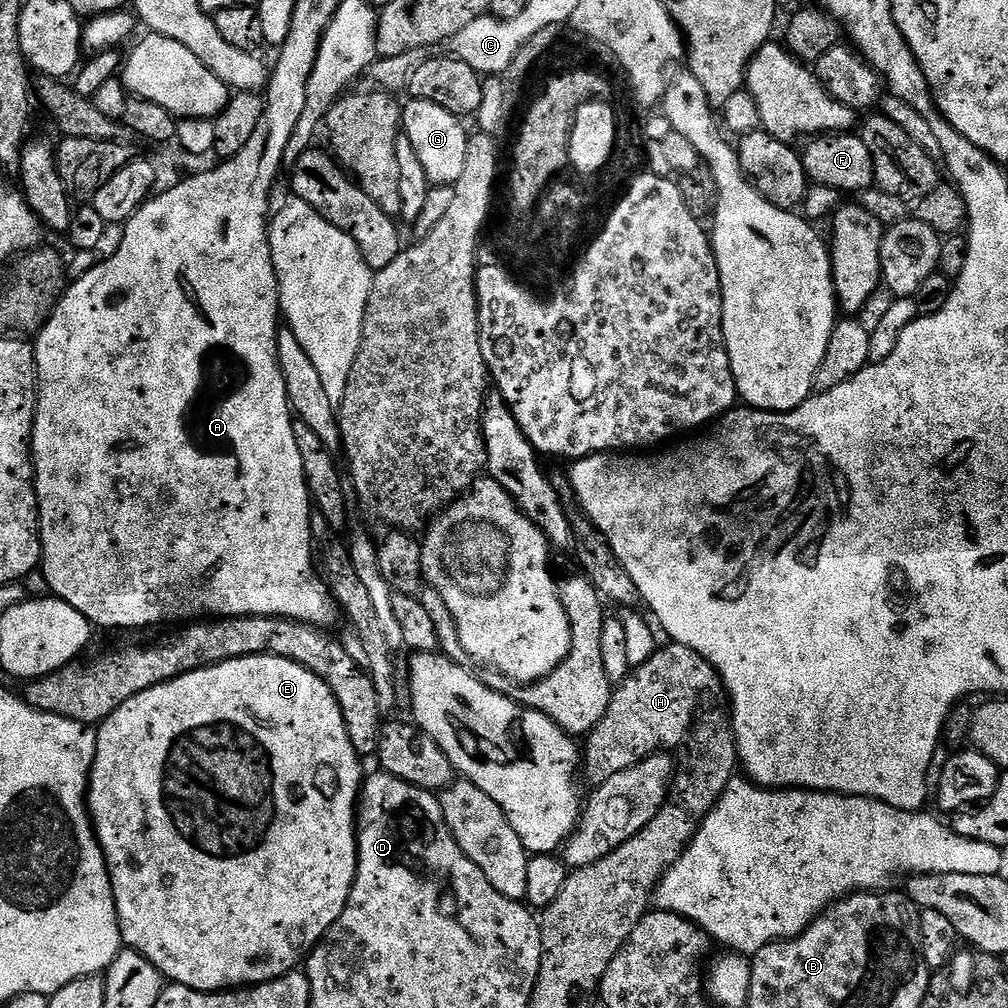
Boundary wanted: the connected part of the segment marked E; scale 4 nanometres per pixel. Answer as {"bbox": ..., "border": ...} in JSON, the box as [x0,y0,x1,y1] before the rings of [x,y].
{"bbox":[86,656,366,992],"border":[[[247,656],[234,658],[209,668],[199,668],[193,672],[182,674],[173,680],[162,682],[158,686],[150,686],[150,690],[142,690],[142,694],[134,694],[130,702],[122,702],[114,714],[110,714],[95,729],[96,753],[92,769],[88,775],[88,795],[86,803],[88,815],[92,822],[92,830],[96,833],[96,841],[104,855],[108,867],[108,877],[112,883],[112,893],[116,903],[116,917],[120,923],[120,939],[131,951],[142,954],[163,974],[165,981],[192,988],[195,992],[219,992],[221,990],[239,990],[253,984],[265,984],[287,972],[299,969],[306,957],[323,936],[338,922],[346,902],[350,898],[350,890],[356,877],[356,805],[360,798],[360,789],[366,779],[366,771],[362,765],[362,757],[354,750],[354,742],[350,742],[350,734],[346,730],[346,722],[342,718],[342,710],[338,706],[338,698],[334,698],[334,690],[318,678],[318,674],[310,674],[306,666],[298,666],[298,662],[290,662],[290,658],[277,656]]]}

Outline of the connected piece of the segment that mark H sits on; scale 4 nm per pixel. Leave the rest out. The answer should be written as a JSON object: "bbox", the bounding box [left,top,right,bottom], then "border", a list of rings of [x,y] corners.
{"bbox":[582,644,721,785],"border":[[[684,644],[665,645],[657,647],[652,657],[633,667],[628,677],[613,687],[606,715],[583,741],[582,772],[588,775],[589,785],[606,782],[648,756],[679,748],[698,715],[700,696],[721,691],[720,676],[702,654]]]}

